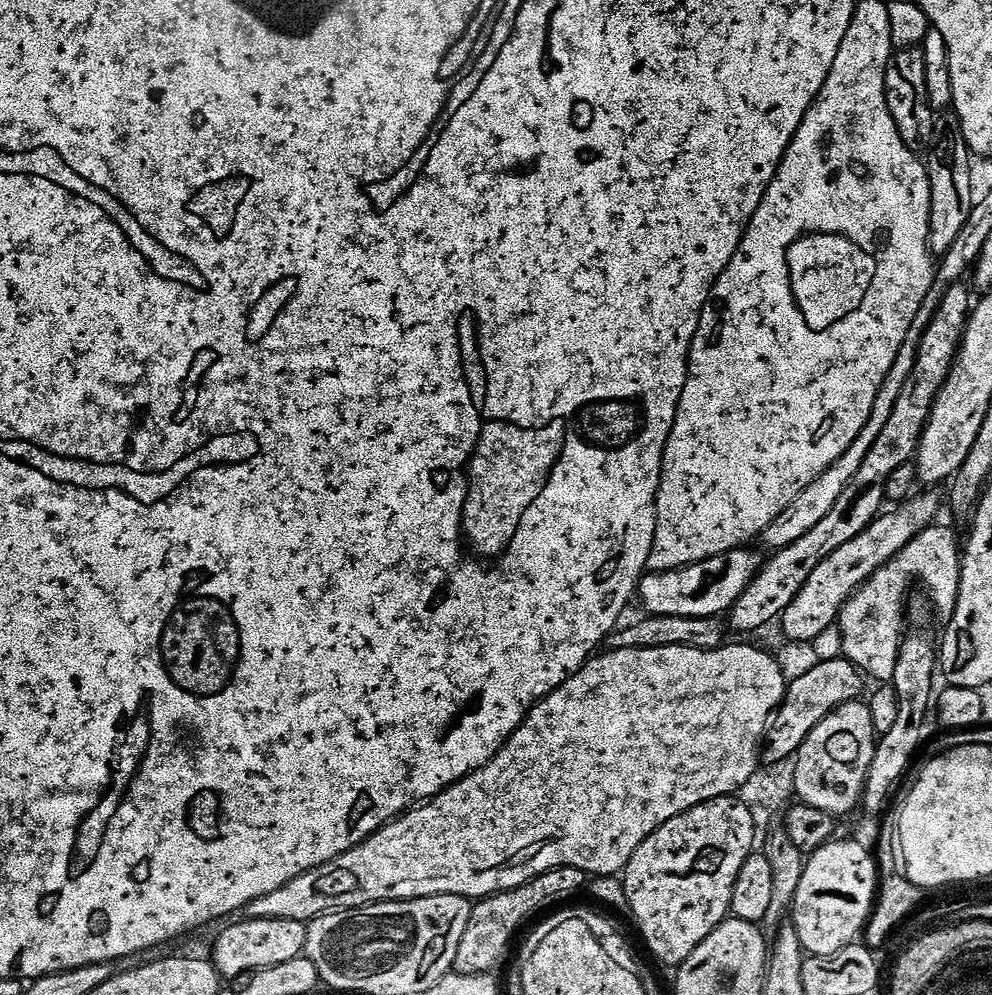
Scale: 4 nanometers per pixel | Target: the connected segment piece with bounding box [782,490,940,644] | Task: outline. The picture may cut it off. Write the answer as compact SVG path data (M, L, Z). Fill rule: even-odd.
M924 490L924 493L913 495L904 503L897 503L893 512L885 511L877 516L873 524L854 542L846 542L802 586L798 598L790 602L790 606L784 612L782 625L784 632L796 644L808 644L816 640L828 627L835 625L840 619L840 612L844 604L854 593L864 585L868 579L882 566L886 566L895 556L902 551L915 536L922 534L922 530L933 527L937 523L936 515L940 512L940 496L936 490Z

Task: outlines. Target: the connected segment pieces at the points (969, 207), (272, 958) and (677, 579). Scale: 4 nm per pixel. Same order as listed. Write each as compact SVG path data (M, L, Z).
M940 114L936 117L936 137L926 158L928 181L931 186L930 230L928 247L935 257L948 253L962 227L966 226L976 201L972 182L972 154L968 143L960 133L960 117L955 114Z
M244 919L224 929L218 936L210 954L217 972L223 979L241 979L254 971L273 968L284 962L299 959L306 944L307 925L296 919Z
M751 547L736 548L723 556L706 558L687 568L675 572L648 574L640 581L638 600L644 603L644 612L649 616L711 616L719 617L719 612L731 613L732 608L742 598L752 579L759 574L762 556L751 552Z

